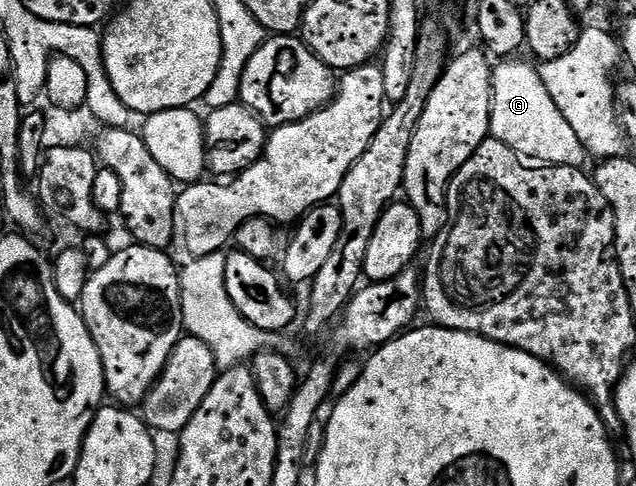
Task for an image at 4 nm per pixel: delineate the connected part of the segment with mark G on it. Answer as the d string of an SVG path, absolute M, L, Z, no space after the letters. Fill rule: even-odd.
M516 60L501 61L504 63L492 71L491 137L536 164L583 167L586 159L584 145L578 140L578 132L570 128L570 120L562 116L539 69L535 65L512 61Z

